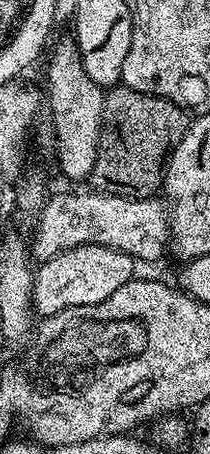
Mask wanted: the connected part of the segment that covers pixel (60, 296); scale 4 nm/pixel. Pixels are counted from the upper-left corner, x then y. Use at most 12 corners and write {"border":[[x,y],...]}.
{"border":[[102,245],[43,260],[32,310],[98,305],[134,278],[134,260]]}

